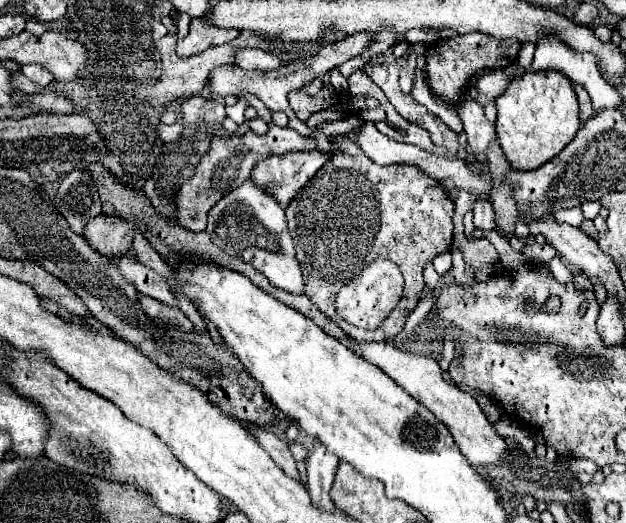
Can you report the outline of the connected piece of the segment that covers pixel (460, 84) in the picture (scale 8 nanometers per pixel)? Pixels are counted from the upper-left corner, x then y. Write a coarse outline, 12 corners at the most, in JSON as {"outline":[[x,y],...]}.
{"outline":[[459,34],[427,48],[427,82],[441,100],[465,98],[475,70],[505,68],[517,40]]}

